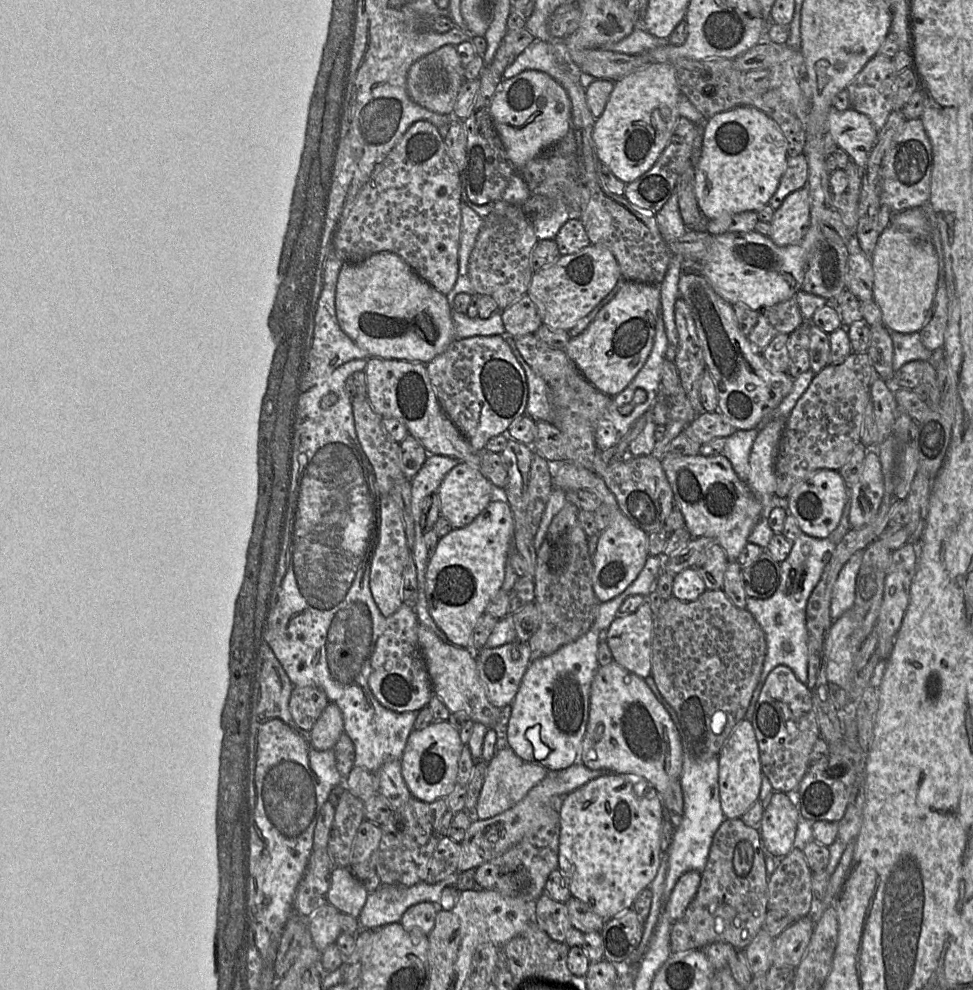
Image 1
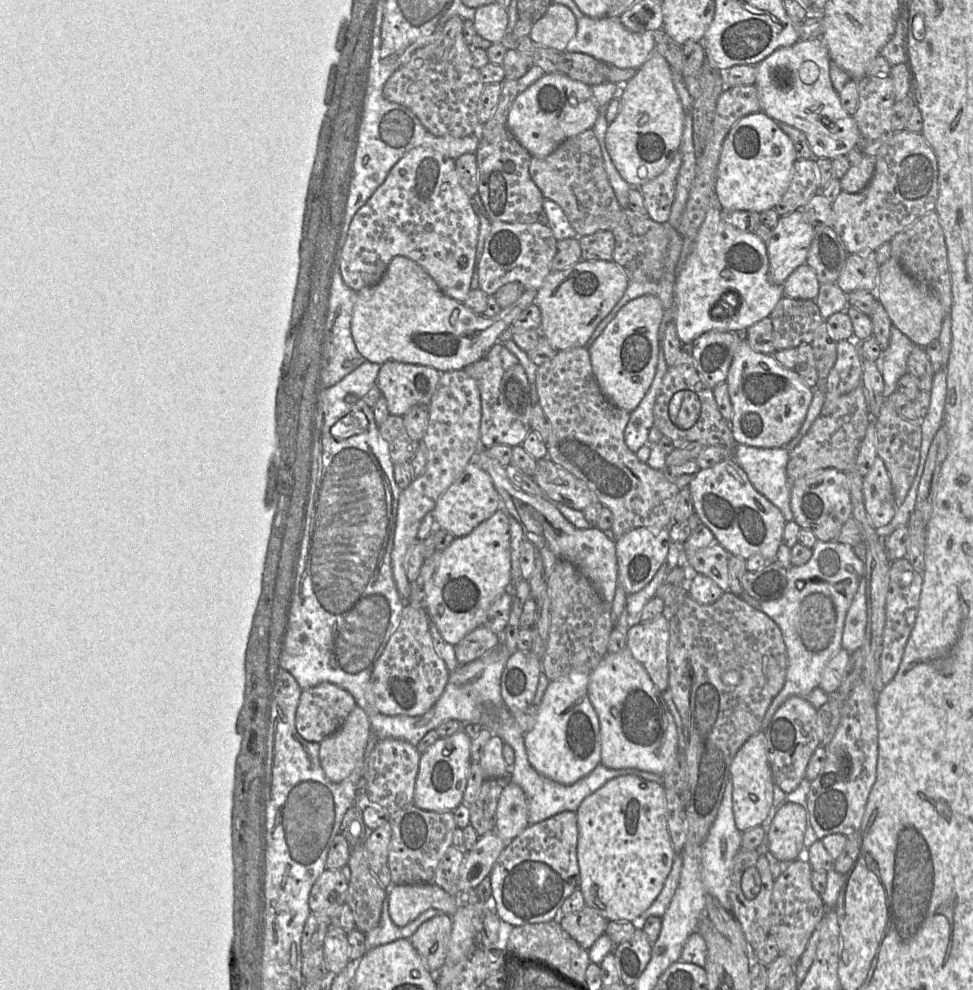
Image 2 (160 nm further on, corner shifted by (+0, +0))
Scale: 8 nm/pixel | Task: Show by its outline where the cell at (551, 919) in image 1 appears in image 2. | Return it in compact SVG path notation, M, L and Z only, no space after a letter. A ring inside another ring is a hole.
M585 905L580 911L563 916L559 924L582 948L589 948L605 933L608 920Z

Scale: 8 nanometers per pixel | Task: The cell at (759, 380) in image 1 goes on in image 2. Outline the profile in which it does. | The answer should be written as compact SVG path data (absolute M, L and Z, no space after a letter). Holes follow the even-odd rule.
M744 333L741 336L726 379L733 408L732 418L729 422L732 435L737 444L759 448L786 447L799 433L813 398L813 389L803 382L794 369L783 367L773 355L752 350L744 339Z

